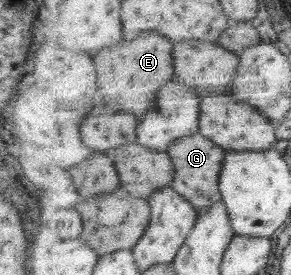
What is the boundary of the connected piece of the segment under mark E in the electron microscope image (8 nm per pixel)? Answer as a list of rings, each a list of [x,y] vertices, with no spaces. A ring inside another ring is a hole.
[[[144,32],[144,36],[134,42],[104,48],[100,56],[96,56],[96,64],[100,74],[100,92],[104,94],[106,106],[144,116],[158,104],[158,90],[174,78],[174,62],[174,42],[158,32]]]

